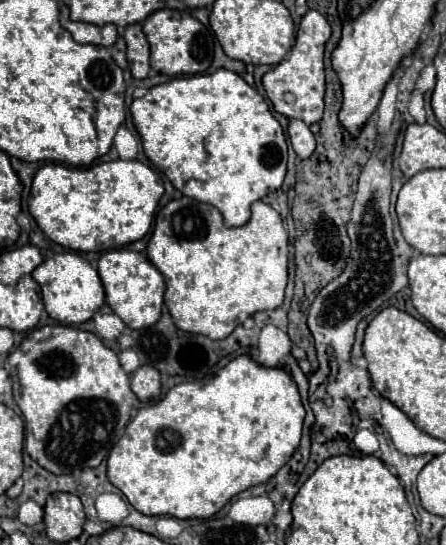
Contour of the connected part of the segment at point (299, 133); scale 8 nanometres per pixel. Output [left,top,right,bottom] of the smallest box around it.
[289,120,315,158]

